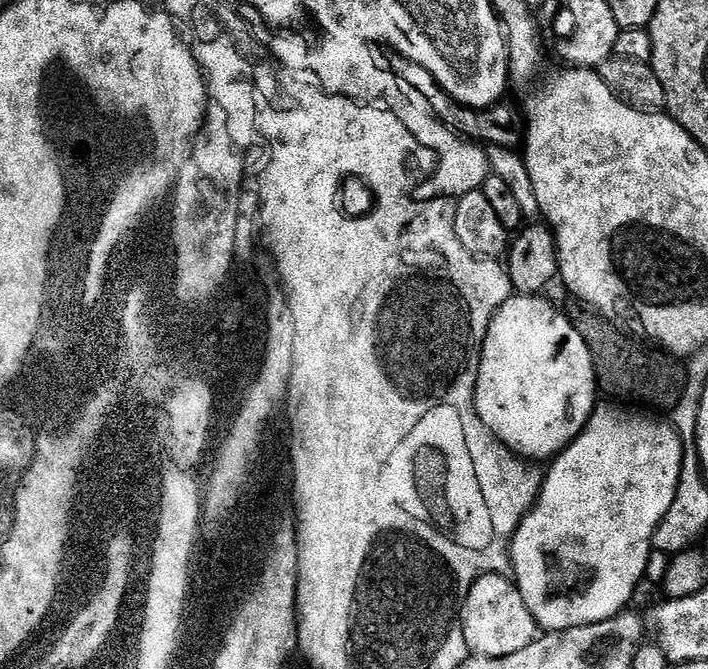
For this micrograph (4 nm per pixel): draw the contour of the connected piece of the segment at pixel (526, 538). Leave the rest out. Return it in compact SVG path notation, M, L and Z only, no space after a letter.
M638 410L629 412L613 412L611 416L605 416L596 413L588 421L588 427L577 440L572 441L559 456L555 457L552 473L547 474L543 481L543 488L536 498L535 504L531 509L526 509L520 516L520 528L518 528L518 538L514 544L506 546L502 554L502 559L510 564L518 566L527 565L531 575L540 576L536 580L538 587L544 591L544 600L534 604L532 616L536 619L537 625L549 633L562 633L570 630L572 627L588 627L591 624L605 623L619 616L629 606L632 595L636 592L636 587L644 580L644 575L648 572L648 567L652 564L652 547L658 544L658 537L662 529L667 525L669 516L672 515L672 509L676 507L681 495L680 479L684 476L684 452L686 456L686 440L679 436L670 425L664 420L655 420L652 416L643 416Z

